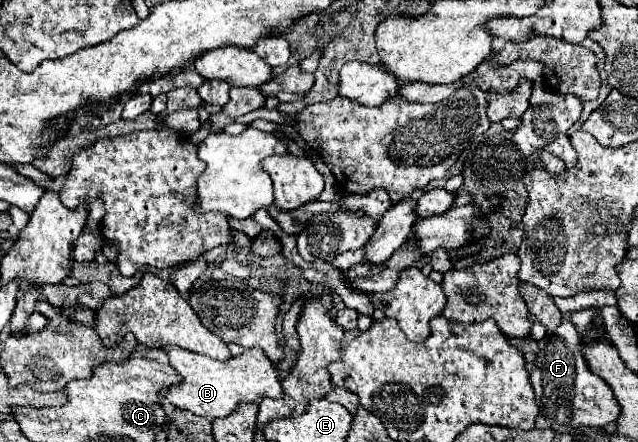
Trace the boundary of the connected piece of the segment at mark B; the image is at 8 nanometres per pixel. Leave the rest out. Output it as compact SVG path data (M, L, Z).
M162 347L162 349L168 355L174 371L182 377L180 383L168 387L168 391L164 393L164 397L174 407L188 409L200 417L216 419L236 411L238 403L260 403L264 397L272 397L272 399L282 397L280 375L260 347L244 349L240 355L230 357L226 361L196 355L180 347Z

